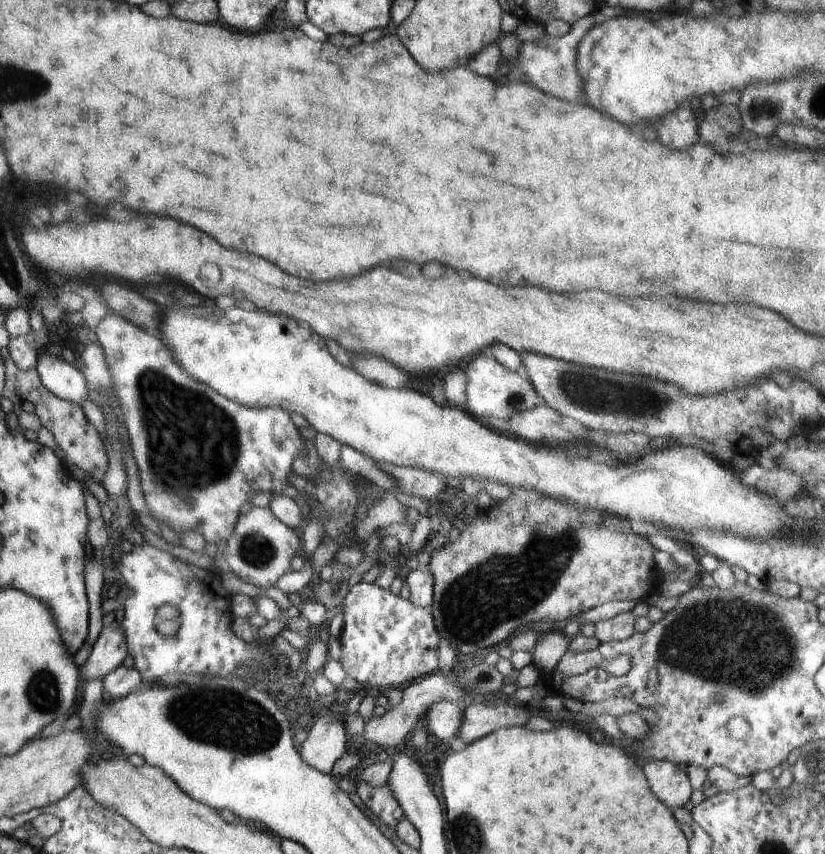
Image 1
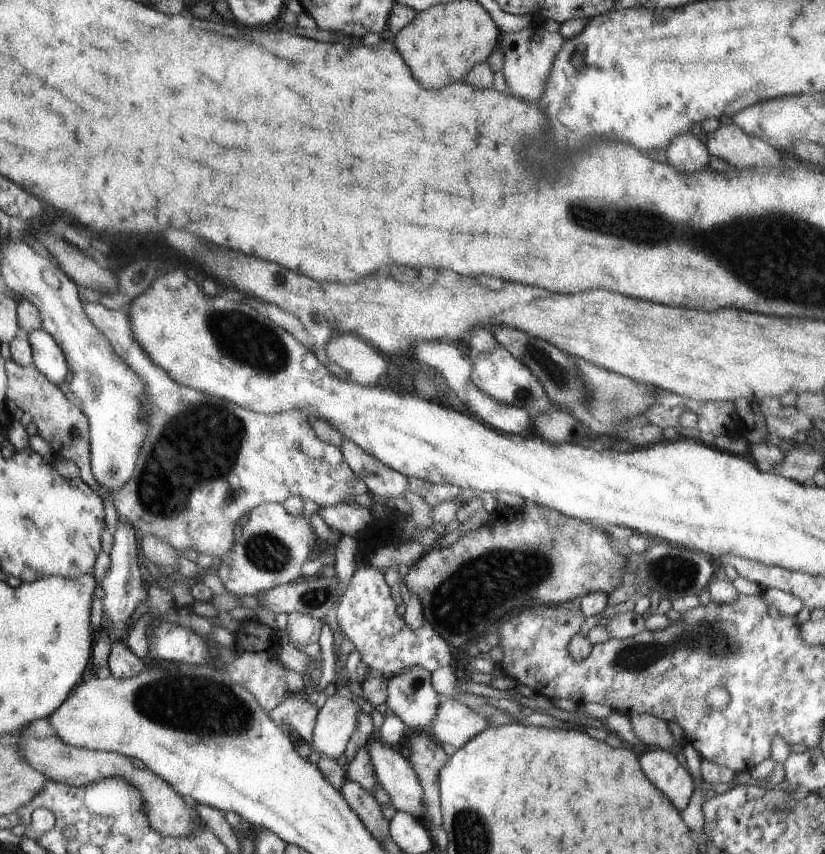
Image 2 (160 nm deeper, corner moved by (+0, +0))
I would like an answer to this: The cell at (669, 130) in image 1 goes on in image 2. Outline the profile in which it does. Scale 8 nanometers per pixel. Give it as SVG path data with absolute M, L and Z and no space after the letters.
M690 132L677 135L666 148L666 160L678 172L694 174L708 166L710 154L698 138Z

